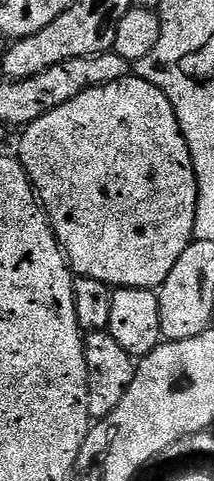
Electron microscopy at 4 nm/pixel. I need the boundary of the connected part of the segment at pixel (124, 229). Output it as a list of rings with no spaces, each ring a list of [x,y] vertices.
[[[129,75],[118,79],[114,83],[106,83],[102,87],[87,89],[82,95],[76,95],[74,99],[70,99],[70,103],[62,103],[62,107],[54,107],[54,111],[42,115],[42,119],[34,119],[34,123],[23,126],[21,133],[24,134],[20,137],[20,153],[18,152],[20,166],[23,167],[26,171],[26,175],[32,180],[32,188],[35,189],[36,196],[40,204],[44,207],[44,212],[48,214],[48,221],[52,225],[52,230],[58,239],[60,248],[64,250],[64,256],[68,258],[68,263],[72,267],[73,274],[75,274],[76,277],[85,277],[86,279],[98,279],[102,283],[121,289],[159,290],[160,284],[166,279],[166,275],[170,275],[170,271],[174,271],[178,259],[182,259],[186,247],[194,240],[194,215],[198,211],[198,179],[194,175],[194,167],[190,159],[190,147],[186,143],[186,139],[178,127],[178,115],[174,115],[174,107],[170,107],[170,99],[166,99],[166,95],[163,91],[161,91],[153,81],[147,81],[141,77]]]

